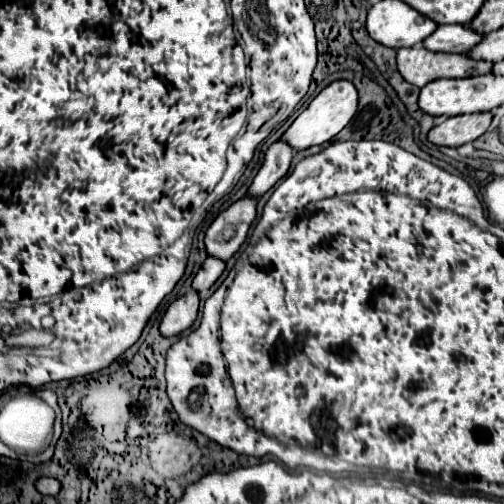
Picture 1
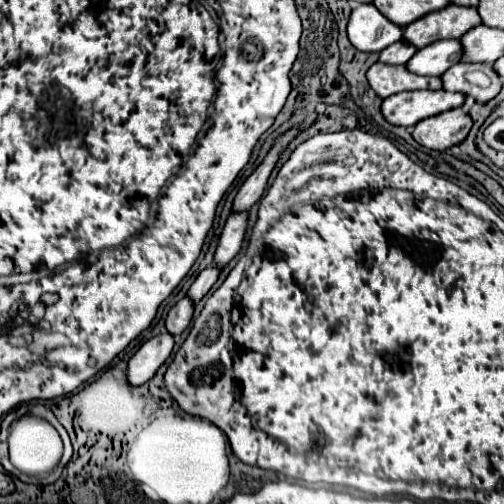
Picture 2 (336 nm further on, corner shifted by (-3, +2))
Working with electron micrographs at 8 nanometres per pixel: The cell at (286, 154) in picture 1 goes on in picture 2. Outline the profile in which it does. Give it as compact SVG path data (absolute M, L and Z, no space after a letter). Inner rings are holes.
M247 211L231 213L223 227L223 233L219 237L219 245L217 245L215 259L213 259L215 265L225 267L239 253L239 249L243 245L245 231L247 231Z

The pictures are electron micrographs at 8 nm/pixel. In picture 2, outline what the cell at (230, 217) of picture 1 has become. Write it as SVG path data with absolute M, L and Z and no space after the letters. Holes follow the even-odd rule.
M209 265L207 269L203 269L203 271L197 275L197 279L193 281L193 285L191 285L191 289L189 289L187 295L193 297L195 303L199 303L201 297L213 287L213 283L215 283L217 277L219 277L219 273L221 273L221 267L217 267L217 265Z

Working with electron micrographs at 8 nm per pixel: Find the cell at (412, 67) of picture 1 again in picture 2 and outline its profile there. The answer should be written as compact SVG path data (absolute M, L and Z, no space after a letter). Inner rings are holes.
M375 63L367 71L367 81L371 89L379 97L389 97L401 91L413 91L413 89L427 89L429 77L411 73L407 65L387 65L387 63Z

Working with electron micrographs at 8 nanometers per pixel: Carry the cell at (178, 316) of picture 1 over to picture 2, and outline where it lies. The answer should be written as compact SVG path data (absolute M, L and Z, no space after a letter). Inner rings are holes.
M161 333L145 341L139 351L129 359L129 369L127 369L127 379L131 385L143 385L149 381L157 369L167 361L175 347L175 339L171 333Z

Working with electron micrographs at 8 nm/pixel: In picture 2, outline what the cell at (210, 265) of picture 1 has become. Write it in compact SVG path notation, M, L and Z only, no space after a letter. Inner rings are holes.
M183 297L167 315L167 331L171 335L179 335L183 333L189 323L191 323L191 317L193 317L193 311L195 311L195 303L191 297Z

